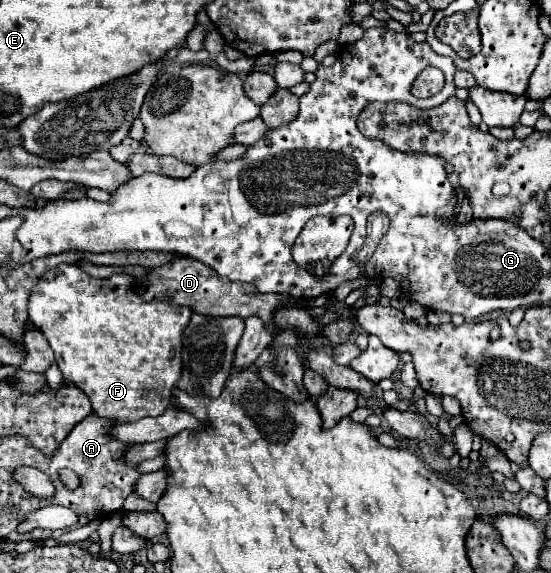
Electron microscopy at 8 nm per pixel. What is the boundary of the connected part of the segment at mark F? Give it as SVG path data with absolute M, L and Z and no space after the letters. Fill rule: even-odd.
M59 264L41 278L29 302L29 320L37 328L41 328L41 332L45 332L55 352L55 360L63 372L63 378L83 388L93 404L93 412L113 422L137 422L139 418L159 416L167 410L167 406L171 404L173 386L181 378L183 330L193 314L193 308L189 306L141 302L141 296L133 292L133 284L133 278L127 274L115 274L107 280L97 280L85 274L75 264ZM95 282L103 284L109 292L115 292L115 296L97 296Z

